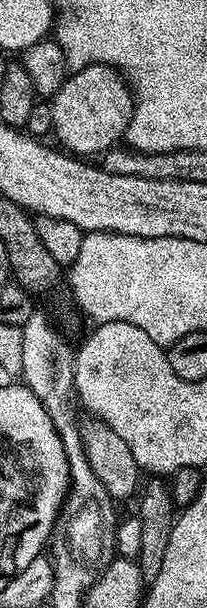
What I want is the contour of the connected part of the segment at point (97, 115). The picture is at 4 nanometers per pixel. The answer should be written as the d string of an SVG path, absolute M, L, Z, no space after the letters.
M97 63L75 70L49 100L49 105L52 109L53 138L58 138L63 143L61 146L74 157L98 157L125 140L126 130L134 116L134 93L119 72L108 65Z

